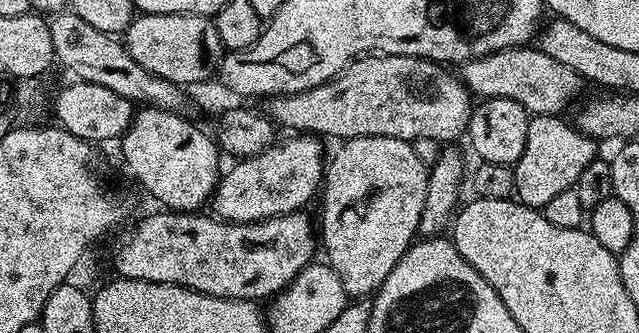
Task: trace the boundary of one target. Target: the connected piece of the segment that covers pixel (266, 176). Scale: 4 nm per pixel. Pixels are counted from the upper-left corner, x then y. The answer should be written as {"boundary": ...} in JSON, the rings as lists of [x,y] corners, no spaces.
{"boundary":[[[297,133],[293,139],[274,142],[272,147],[252,155],[249,159],[238,158],[229,172],[222,174],[217,181],[217,190],[211,200],[211,211],[216,218],[226,219],[229,223],[258,223],[261,219],[270,219],[280,215],[289,215],[292,211],[308,208],[309,198],[318,194],[323,183],[323,174],[327,166],[327,155],[321,152],[320,138],[309,133]]]}

